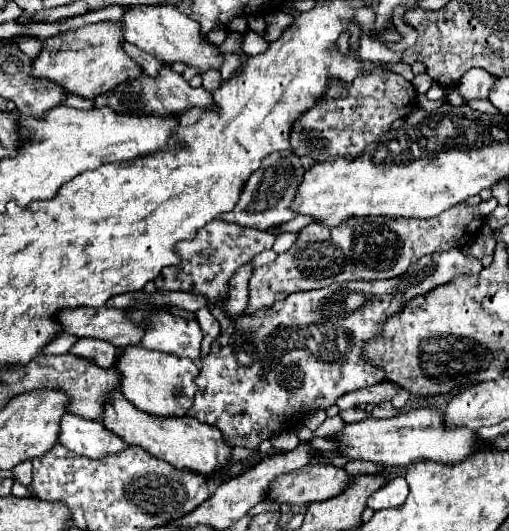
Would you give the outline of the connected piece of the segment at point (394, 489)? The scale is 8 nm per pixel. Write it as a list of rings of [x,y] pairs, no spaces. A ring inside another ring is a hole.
[[[393,477],[369,497],[367,505],[373,511],[387,509],[387,507],[399,507],[407,499],[407,493],[409,493],[409,489],[407,489],[405,477]]]

